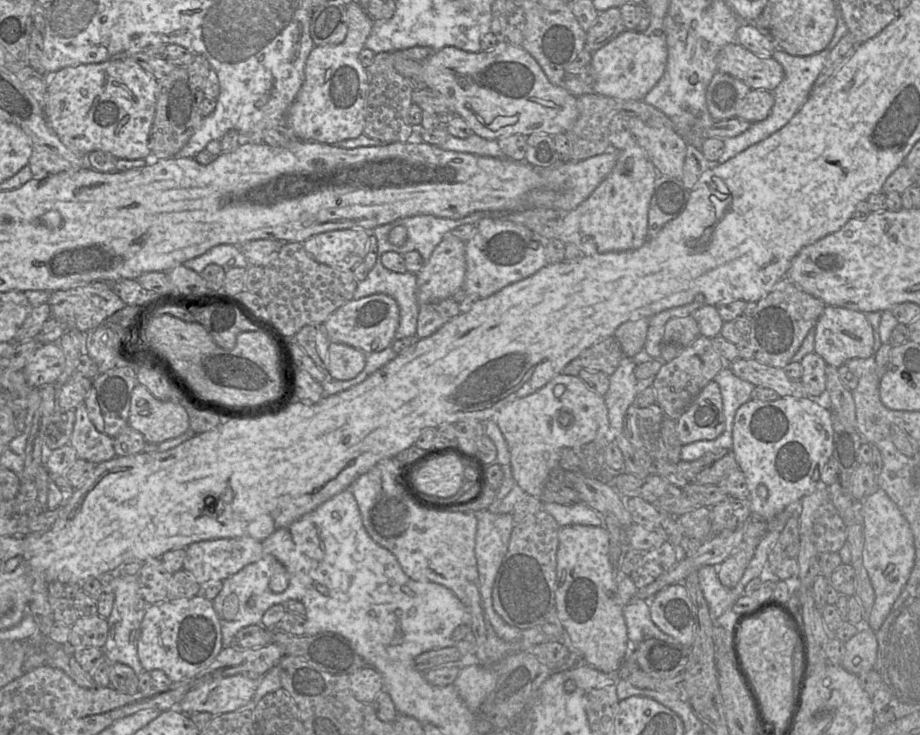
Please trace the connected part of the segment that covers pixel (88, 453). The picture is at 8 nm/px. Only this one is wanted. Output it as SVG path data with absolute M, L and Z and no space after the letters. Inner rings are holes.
M80 404L74 412L75 421L69 444L75 448L78 458L98 464L115 457L113 438L96 429L85 405Z

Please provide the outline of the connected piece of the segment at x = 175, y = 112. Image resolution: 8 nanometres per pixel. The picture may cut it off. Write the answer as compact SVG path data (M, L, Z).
M195 54L188 66L178 66L165 78L158 81L158 99L155 116L149 135L149 148L153 159L167 159L176 156L200 126L203 116L200 104L204 98L202 76L207 70L214 70L201 54Z

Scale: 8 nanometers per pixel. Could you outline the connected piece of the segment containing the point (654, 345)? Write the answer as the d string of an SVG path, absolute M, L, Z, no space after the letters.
M702 300L694 301L683 306L663 310L652 316L649 320L644 350L652 358L662 360L662 362L664 362L661 356L661 345L666 323L675 317L689 316L702 306L704 306Z

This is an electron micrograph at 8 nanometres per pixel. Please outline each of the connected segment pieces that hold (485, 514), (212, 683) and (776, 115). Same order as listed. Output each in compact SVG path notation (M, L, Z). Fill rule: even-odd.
M495 508L487 509L477 514L477 531L475 539L475 556L479 575L479 592L482 607L496 634L506 642L518 641L522 630L507 624L494 610L492 605L492 590L508 550L510 535L514 520L510 513L500 513Z
M244 674L210 680L188 691L177 708L187 715L208 712L215 716L236 712L250 704L258 682L258 678Z
M825 49L822 52L809 56L793 56L781 50L775 50L772 57L782 66L784 78L780 85L775 90L771 91L774 97L774 105L769 116L762 121L753 123L740 135L724 139L723 153L717 161L711 162L712 167L726 162L730 158L736 156L750 146L765 140L784 127L808 100L813 91L814 82L824 68L829 53L830 50Z

